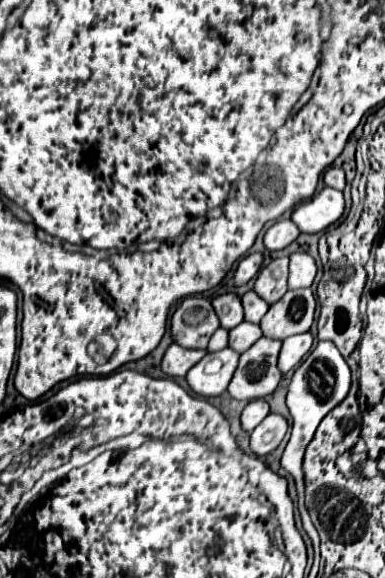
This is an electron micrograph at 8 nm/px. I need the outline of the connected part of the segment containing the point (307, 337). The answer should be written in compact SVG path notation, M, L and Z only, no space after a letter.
M310 332L286 338L282 342L282 350L280 350L280 358L278 358L278 366L280 366L282 374L286 374L290 368L298 366L302 362L302 358L308 354L310 346L312 346L312 334Z

